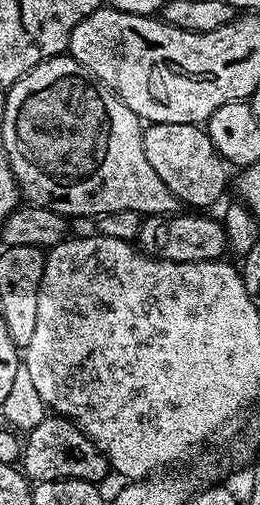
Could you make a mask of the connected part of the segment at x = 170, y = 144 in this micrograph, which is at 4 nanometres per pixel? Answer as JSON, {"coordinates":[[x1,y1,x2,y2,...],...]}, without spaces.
{"coordinates":[[153,122,144,126,144,147,146,148,146,160,150,160,150,168,162,176,162,180,170,188,170,192,176,198,177,203,186,205,188,208,208,208,212,206,224,194,224,189,229,189,228,170,223,158,216,149,212,147,212,142,208,139,207,129,196,124,162,124]]}

